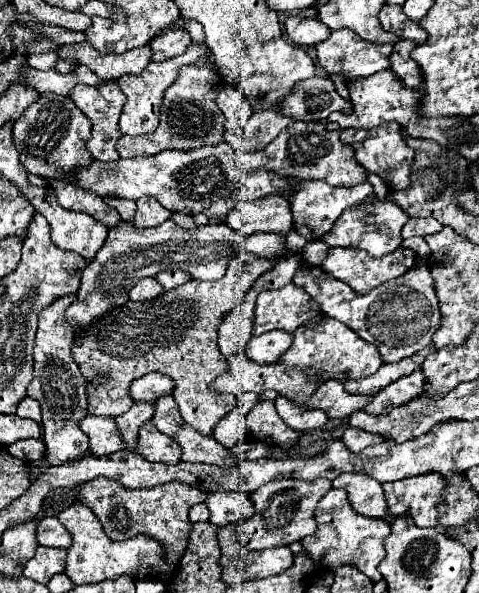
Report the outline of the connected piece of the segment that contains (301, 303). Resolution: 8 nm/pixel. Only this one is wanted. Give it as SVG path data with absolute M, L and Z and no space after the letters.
M286 285L278 291L262 291L256 299L256 317L254 317L254 335L262 335L266 331L274 331L274 329L282 329L282 331L296 331L300 325L304 325L306 321L310 321L312 317L320 315L318 305L312 303L310 295L300 287L300 285Z

